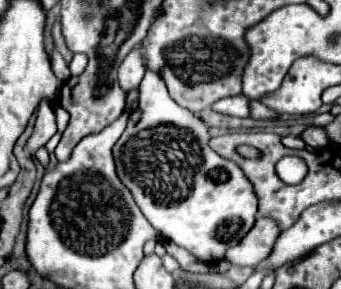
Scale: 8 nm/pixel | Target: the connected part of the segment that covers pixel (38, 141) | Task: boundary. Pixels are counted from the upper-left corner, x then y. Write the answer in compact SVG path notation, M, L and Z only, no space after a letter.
M44 99L44 101L38 105L38 117L36 117L34 133L32 133L32 137L28 139L28 143L26 143L26 153L28 153L30 157L34 157L36 151L38 151L40 147L44 147L54 133L56 133L54 109L52 109L50 101Z

